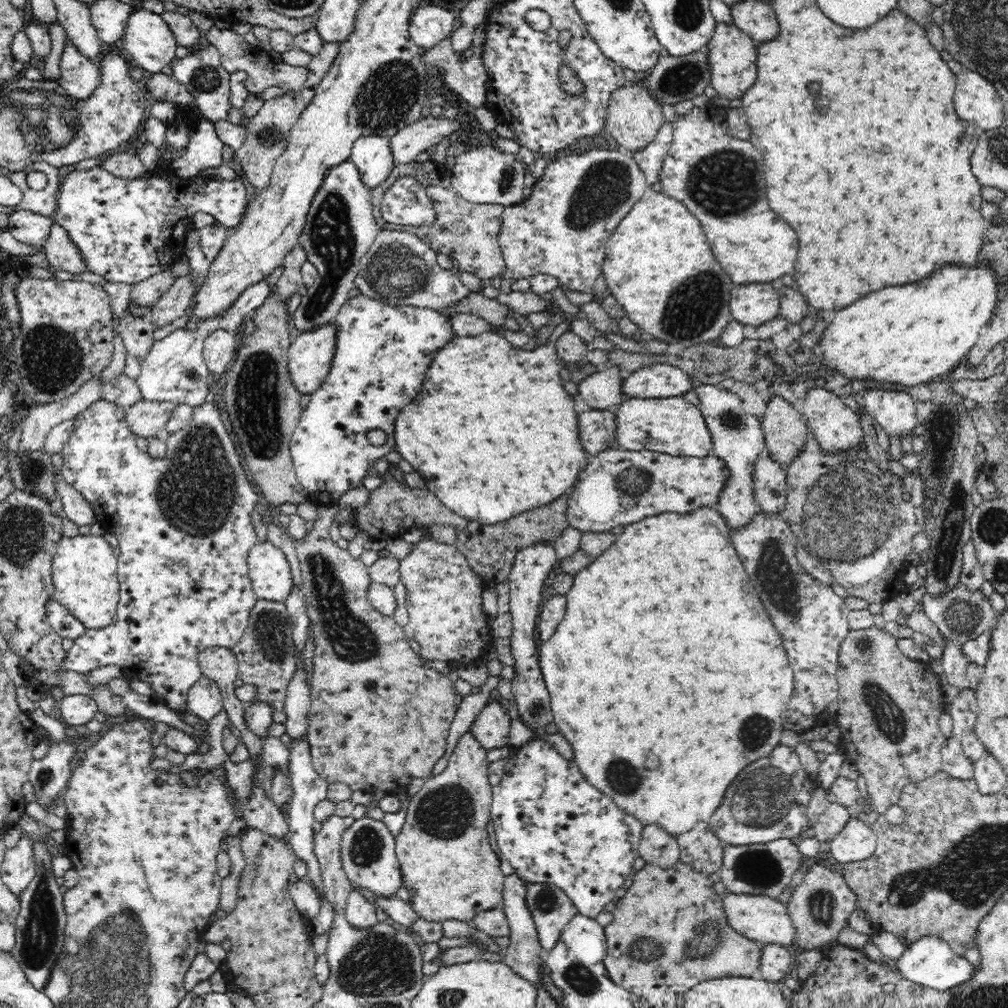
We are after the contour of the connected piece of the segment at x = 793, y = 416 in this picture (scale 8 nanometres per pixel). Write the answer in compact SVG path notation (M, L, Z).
M772 395L761 418L764 442L774 461L789 465L810 434L804 415L780 395Z

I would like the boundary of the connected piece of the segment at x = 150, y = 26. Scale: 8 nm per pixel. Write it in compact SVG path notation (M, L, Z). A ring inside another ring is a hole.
M135 7L127 20L121 38L135 66L149 74L160 74L175 57L178 46L171 29L161 15L153 10Z

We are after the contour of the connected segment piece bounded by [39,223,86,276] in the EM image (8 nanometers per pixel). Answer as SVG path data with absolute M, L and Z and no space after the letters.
M53 224L48 238L44 245L39 246L44 250L44 255L50 266L55 270L63 270L66 272L78 274L86 271L86 265L78 253L78 249L74 247L70 236L59 225Z

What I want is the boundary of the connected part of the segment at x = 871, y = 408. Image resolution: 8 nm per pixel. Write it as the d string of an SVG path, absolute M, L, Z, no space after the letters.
M869 388L864 390L866 412L870 413L888 436L909 435L920 418L916 413L916 400L908 392Z

